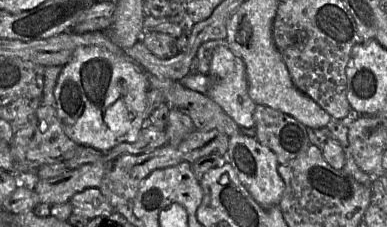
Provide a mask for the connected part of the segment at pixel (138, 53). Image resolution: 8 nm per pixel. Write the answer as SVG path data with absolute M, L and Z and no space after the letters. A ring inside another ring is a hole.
M142 39L132 47L121 49L147 74L158 78L180 81L191 73L192 59L188 53L178 53L170 59L159 59L146 48Z

